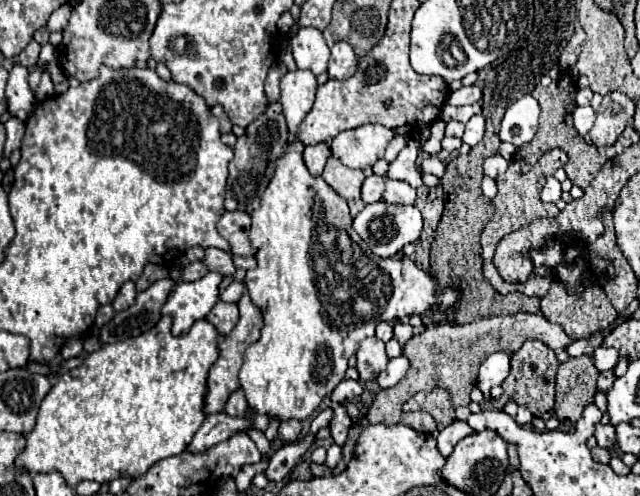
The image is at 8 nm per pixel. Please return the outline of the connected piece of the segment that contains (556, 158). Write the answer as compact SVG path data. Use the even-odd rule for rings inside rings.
M554 148L554 150L544 152L542 158L540 158L540 160L532 166L532 170L526 172L526 174L522 174L520 168L518 168L518 164L512 162L512 164L508 166L508 170L506 170L502 176L496 176L498 194L496 194L496 198L492 200L494 206L496 206L496 212L494 212L494 218L490 220L490 224L488 224L488 226L484 228L484 232L482 232L482 256L484 256L484 278L492 284L492 288L494 288L498 294L522 292L522 294L526 294L526 296L538 296L538 298L546 296L546 292L548 292L548 288L550 288L550 284L552 284L550 278L530 276L526 284L508 284L508 282L504 282L504 280L498 276L498 272L496 272L496 268L494 268L494 264L492 264L492 256L494 256L494 250L496 250L498 242L500 242L506 234L510 234L510 232L522 228L524 224L530 224L534 218L556 216L556 214L560 212L560 210L556 208L556 204L550 204L550 202L542 202L542 200L540 200L540 190L542 190L546 178L552 176L558 168L566 166L566 162L568 162L566 152Z

